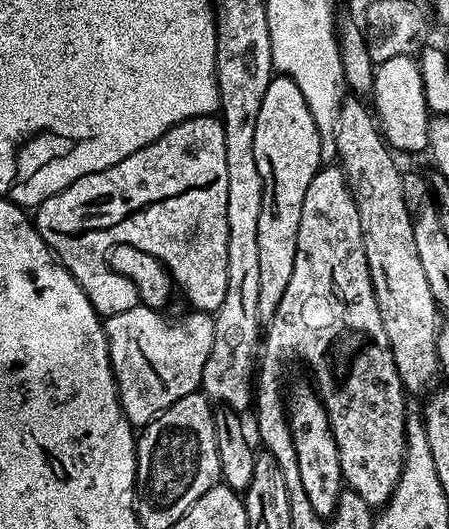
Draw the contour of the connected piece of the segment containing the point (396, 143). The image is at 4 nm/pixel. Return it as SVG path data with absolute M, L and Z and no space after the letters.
M412 56L389 57L389 61L376 66L374 99L373 111L388 147L396 152L428 150L429 125L433 115L425 101L425 85L421 85L421 69Z

